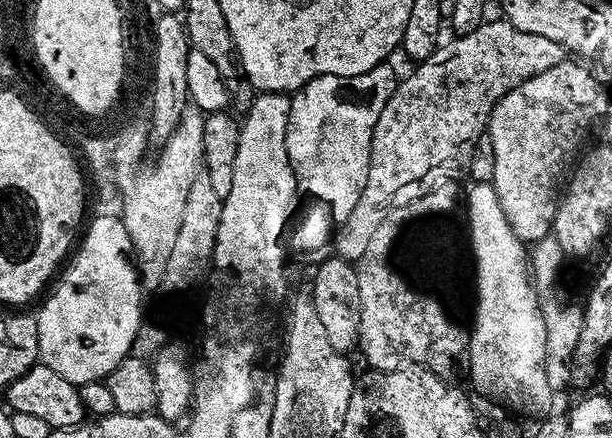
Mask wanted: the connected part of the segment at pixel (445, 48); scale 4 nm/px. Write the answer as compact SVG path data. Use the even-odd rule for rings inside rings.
M487 19L476 31L463 37L455 36L454 41L439 44L432 56L413 66L414 70L406 78L399 80L392 94L386 101L384 111L380 111L380 119L376 119L376 127L372 131L370 144L370 166L368 179L364 183L364 191L360 191L360 199L356 199L356 207L352 207L352 215L339 226L332 242L337 256L351 263L358 263L372 247L372 238L381 225L387 224L386 212L398 201L398 196L406 189L406 201L415 201L423 193L430 192L440 181L453 181L467 172L472 155L472 147L476 147L476 139L487 132L490 116L496 103L508 91L520 87L532 75L540 71L548 71L548 67L556 67L556 63L567 60L567 50L560 43L552 43L552 39L544 39L544 35L532 35L528 31L520 31L505 19Z

